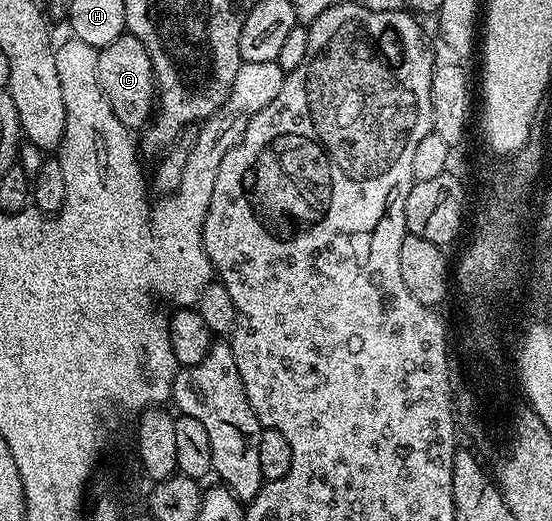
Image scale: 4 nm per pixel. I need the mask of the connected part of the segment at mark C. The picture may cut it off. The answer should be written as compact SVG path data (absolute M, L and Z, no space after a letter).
M129 32L121 34L112 44L98 51L98 75L102 94L112 104L112 112L116 112L116 120L124 124L132 132L138 132L149 123L156 109L156 83L152 60Z

